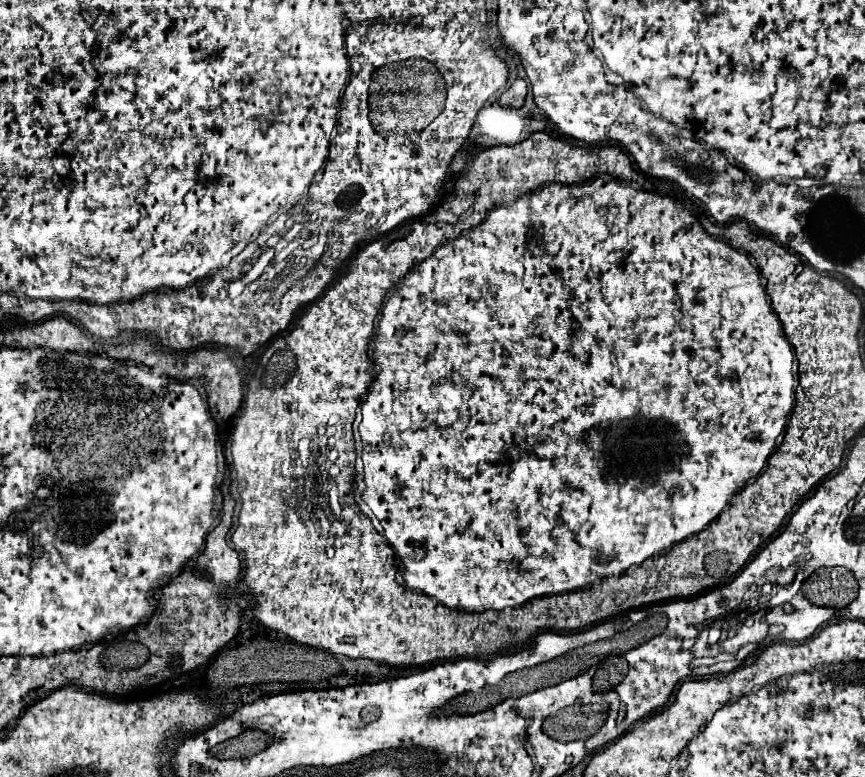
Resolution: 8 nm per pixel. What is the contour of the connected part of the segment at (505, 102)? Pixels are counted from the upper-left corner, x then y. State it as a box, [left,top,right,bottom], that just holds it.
[499,79,527,109]

